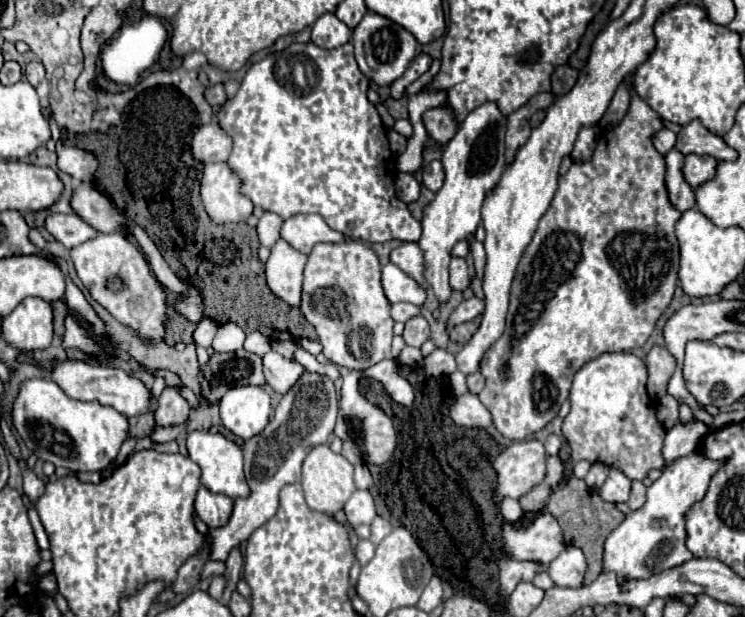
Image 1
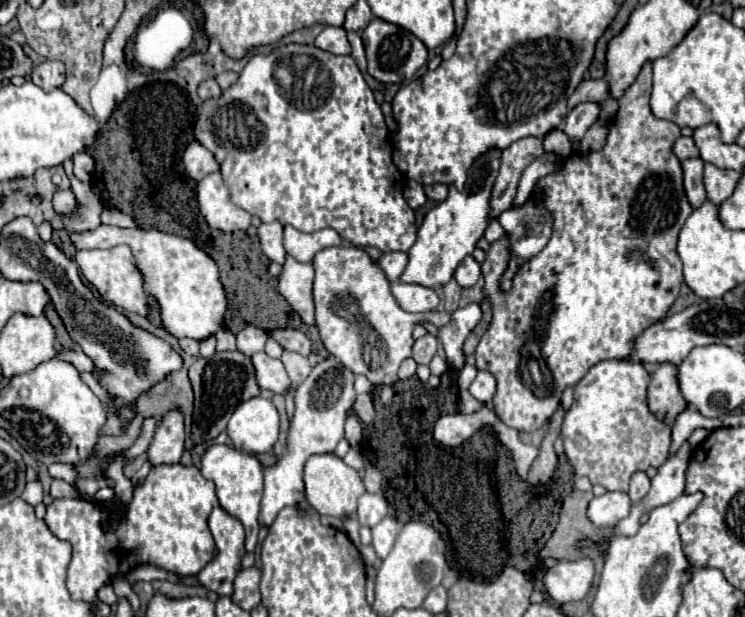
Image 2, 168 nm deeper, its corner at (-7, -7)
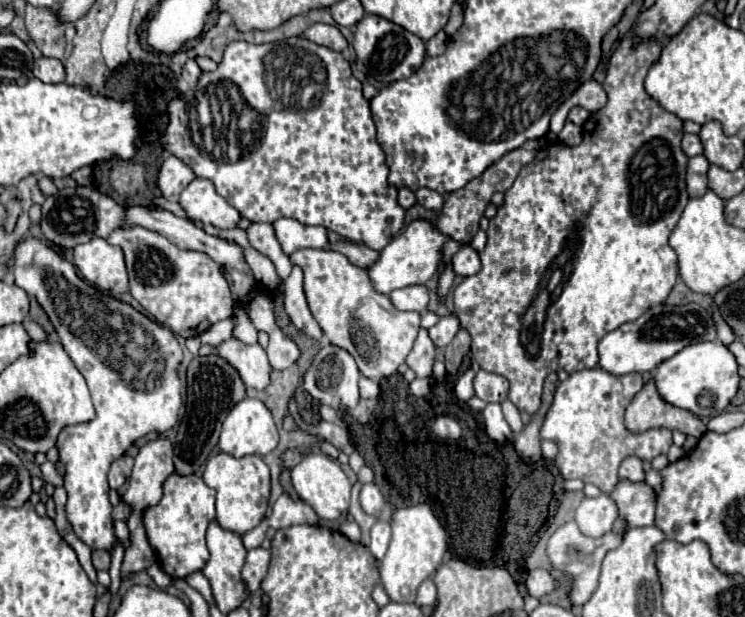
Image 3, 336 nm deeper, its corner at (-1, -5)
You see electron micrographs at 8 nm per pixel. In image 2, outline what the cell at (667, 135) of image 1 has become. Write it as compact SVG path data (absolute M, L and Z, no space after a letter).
M680 137L674 145L674 153L680 161L688 159L688 157L698 157L698 151L696 151L696 143L692 137Z

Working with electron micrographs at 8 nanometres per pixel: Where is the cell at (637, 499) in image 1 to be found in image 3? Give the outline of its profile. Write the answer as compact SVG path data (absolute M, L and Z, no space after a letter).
M626 457L626 461L622 461L622 465L620 465L620 477L626 481L632 481L632 483L644 481L642 461L638 461L638 457Z

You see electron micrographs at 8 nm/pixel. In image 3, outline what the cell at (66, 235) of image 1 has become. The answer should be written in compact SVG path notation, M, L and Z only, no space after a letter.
M140 225L120 227L112 231L106 241L124 251L126 267L130 269L130 293L148 311L148 315L168 327L178 337L194 337L204 333L214 323L232 317L234 301L230 287L220 273L216 261L206 253L180 249L156 231Z

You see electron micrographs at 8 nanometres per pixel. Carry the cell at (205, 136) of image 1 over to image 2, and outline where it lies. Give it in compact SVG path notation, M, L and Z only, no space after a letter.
M194 141L188 143L188 147L182 155L182 163L184 163L186 175L194 181L200 181L208 173L214 173L220 169L214 155L208 149L204 149L200 143L194 143Z

